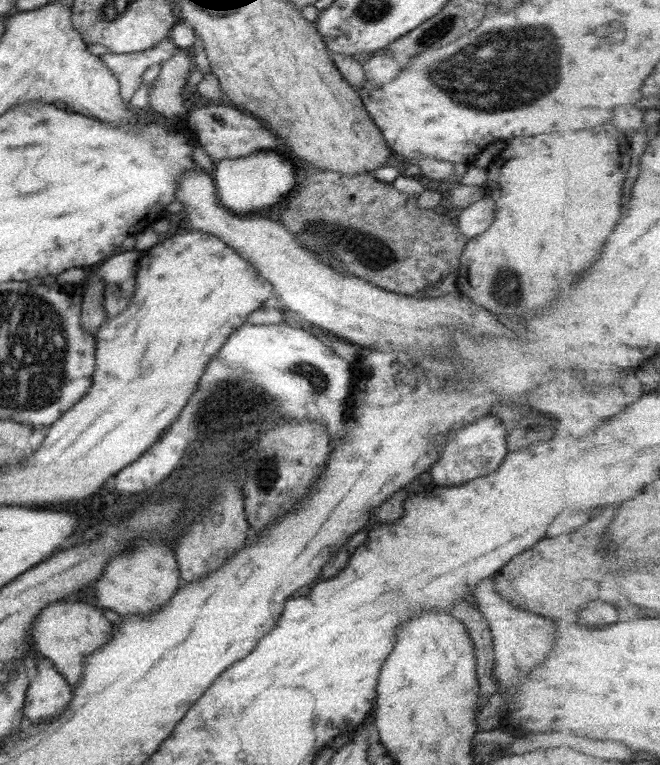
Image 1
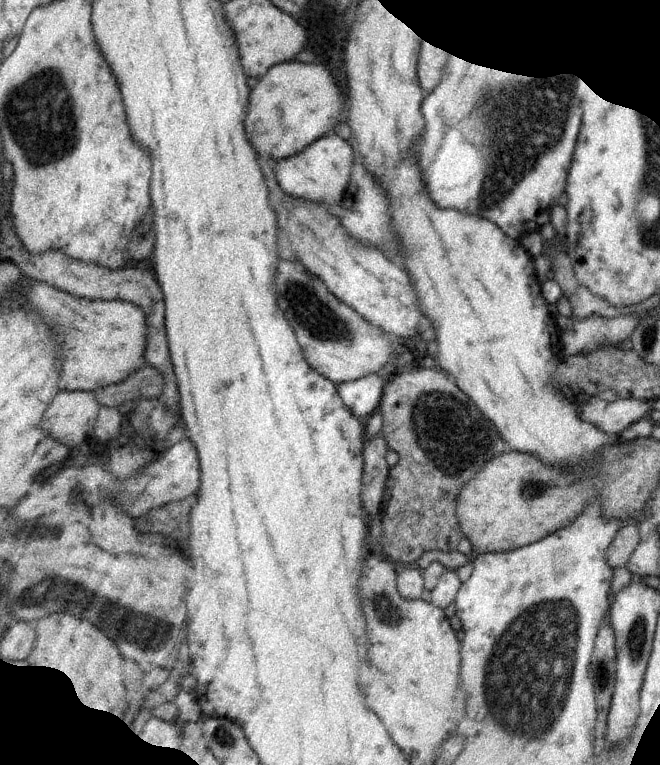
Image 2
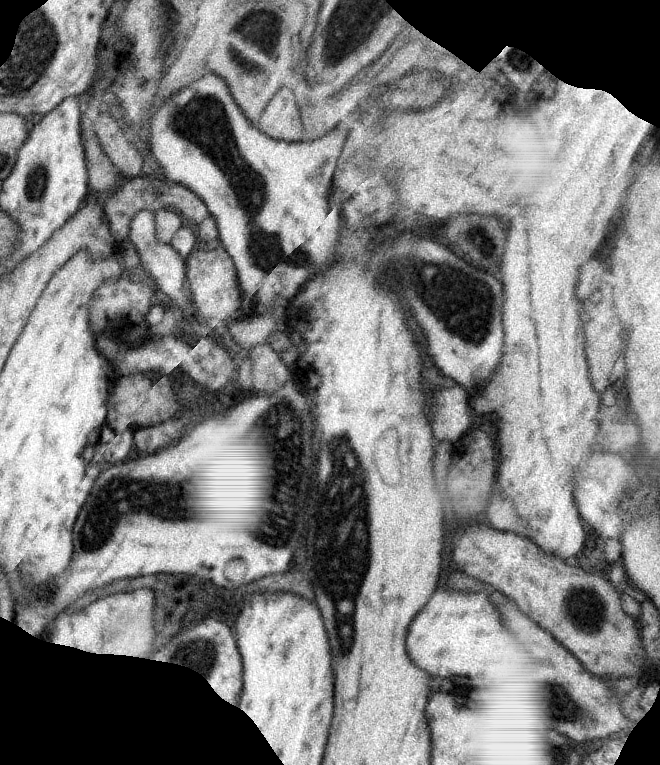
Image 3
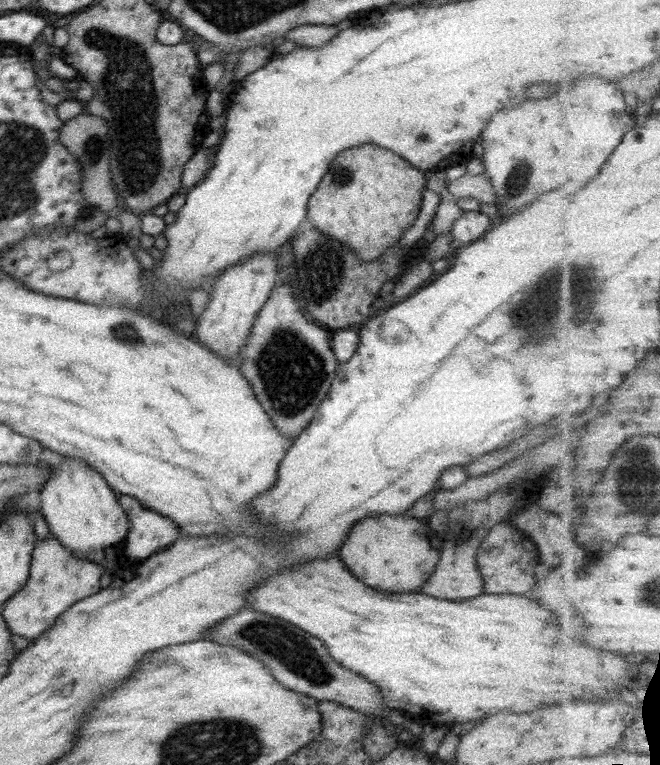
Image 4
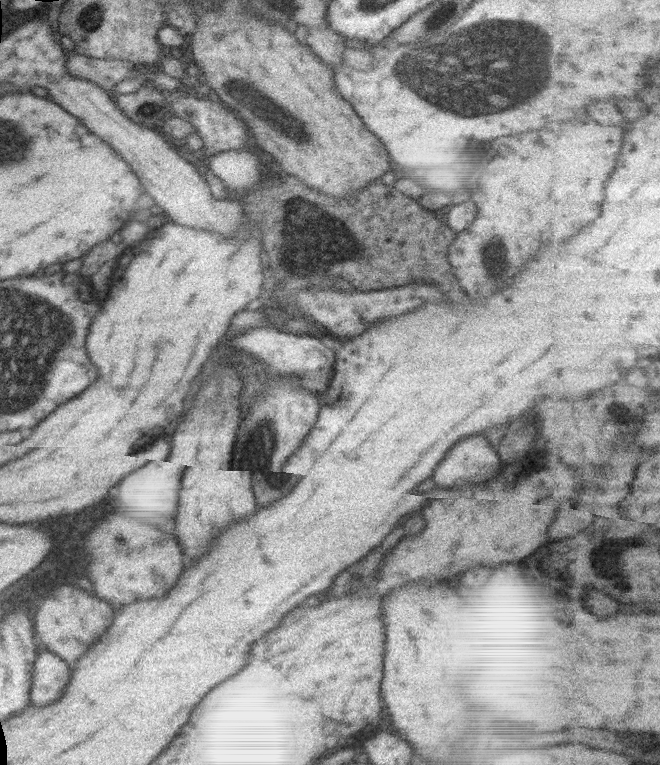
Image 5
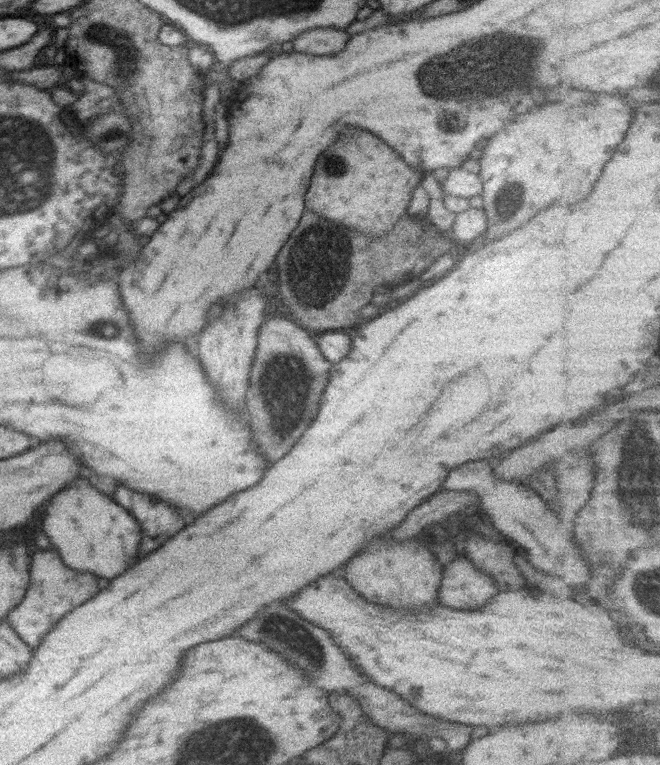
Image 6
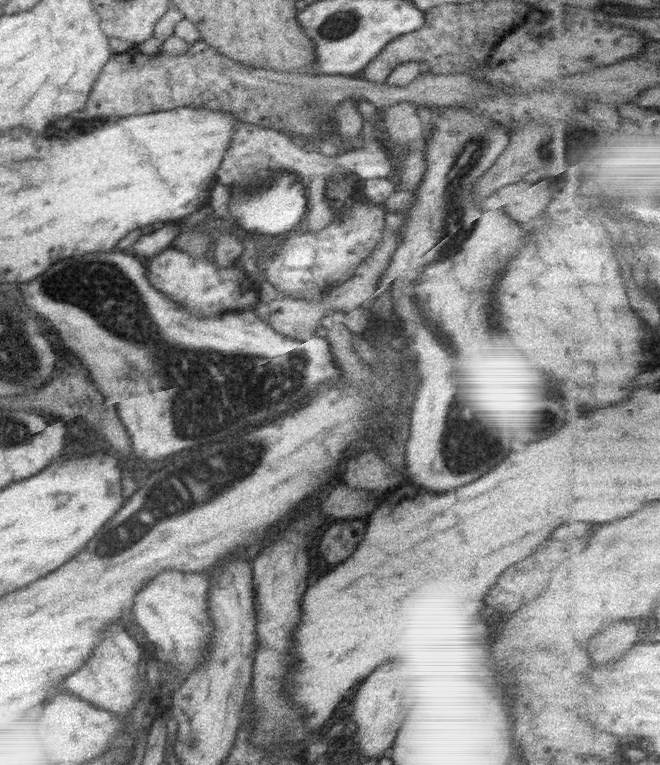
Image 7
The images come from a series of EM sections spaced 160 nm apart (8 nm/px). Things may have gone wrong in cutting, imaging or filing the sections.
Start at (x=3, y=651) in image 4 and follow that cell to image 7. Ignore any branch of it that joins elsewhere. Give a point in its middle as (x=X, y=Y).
(x=73, y=734)

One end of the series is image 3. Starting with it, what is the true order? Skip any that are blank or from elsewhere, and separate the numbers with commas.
3, 7, 1, 5, 2, 6, 4

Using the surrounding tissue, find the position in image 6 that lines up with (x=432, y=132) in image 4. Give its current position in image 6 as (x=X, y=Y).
(x=432, y=132)

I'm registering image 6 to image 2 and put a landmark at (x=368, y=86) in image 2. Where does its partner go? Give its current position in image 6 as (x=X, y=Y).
(x=51, y=489)

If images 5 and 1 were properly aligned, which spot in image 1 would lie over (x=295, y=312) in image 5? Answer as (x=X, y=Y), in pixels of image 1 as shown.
(x=306, y=313)

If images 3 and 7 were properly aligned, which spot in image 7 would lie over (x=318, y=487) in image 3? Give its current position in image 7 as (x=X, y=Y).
(x=236, y=428)

